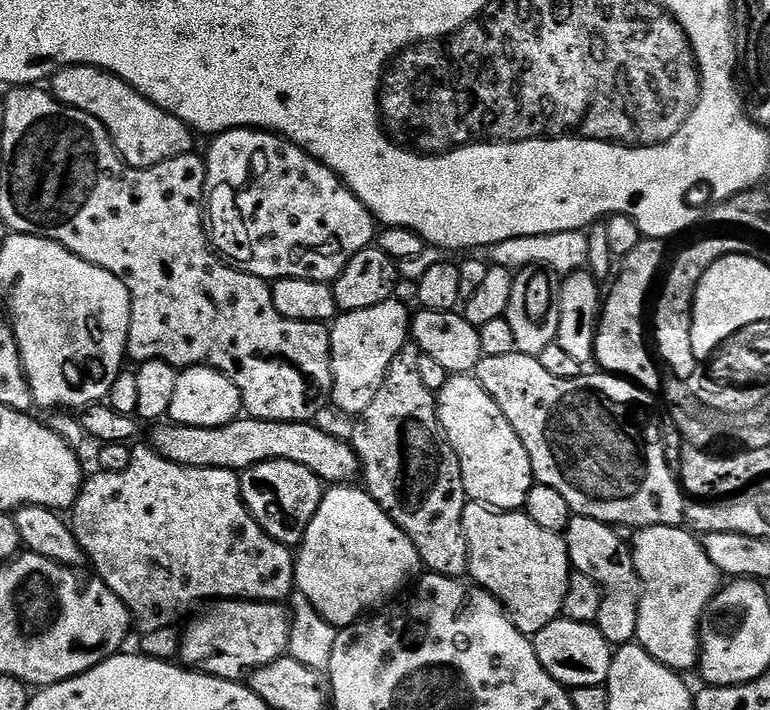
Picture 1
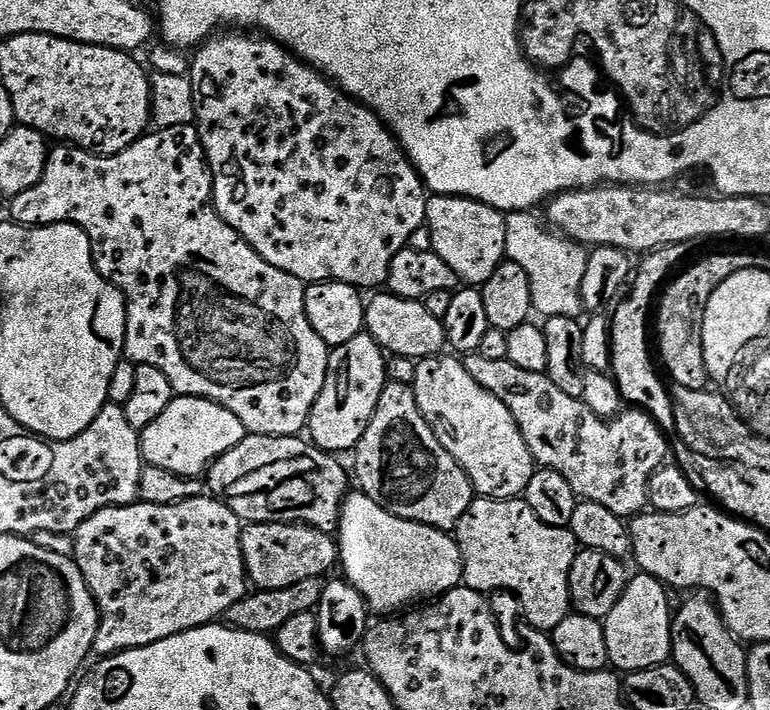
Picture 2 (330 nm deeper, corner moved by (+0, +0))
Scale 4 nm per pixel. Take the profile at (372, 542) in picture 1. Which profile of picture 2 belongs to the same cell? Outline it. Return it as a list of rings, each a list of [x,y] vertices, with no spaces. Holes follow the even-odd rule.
[[[359,490],[349,491],[348,495],[344,497],[344,508],[340,512],[340,526],[338,529],[338,564],[341,569],[344,567],[345,573],[343,572],[343,575],[346,577],[348,583],[352,584],[364,595],[369,609],[373,613],[384,612],[380,614],[395,613],[397,610],[400,610],[395,610],[395,608],[400,608],[403,604],[412,604],[415,600],[424,600],[427,596],[432,596],[431,598],[443,597],[444,593],[449,592],[451,588],[455,588],[461,583],[464,575],[464,560],[460,557],[460,546],[449,533],[444,532],[441,528],[431,528],[413,520],[398,518],[386,511],[378,502],[374,502],[374,498],[370,498]]]

